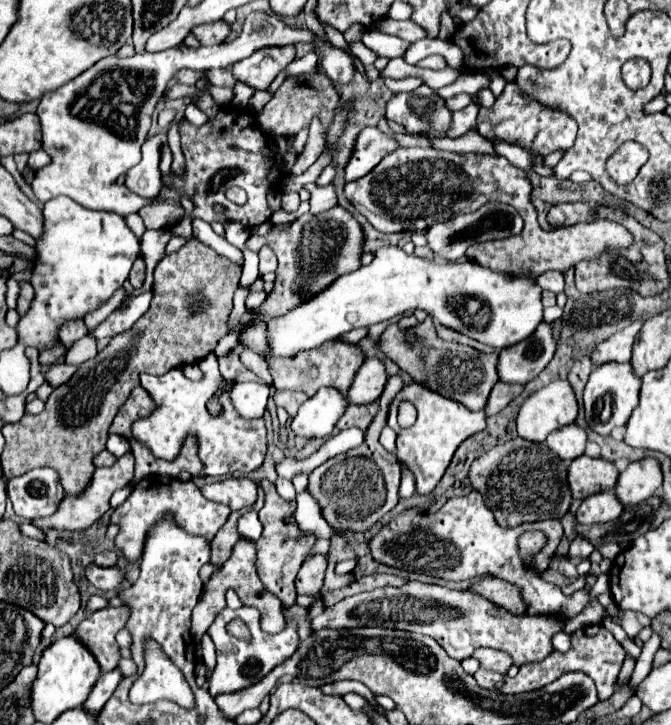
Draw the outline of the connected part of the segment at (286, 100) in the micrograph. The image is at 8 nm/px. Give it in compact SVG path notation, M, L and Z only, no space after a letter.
M322 72L314 76L288 76L282 86L274 92L272 100L256 112L256 124L268 134L298 134L302 128L308 128L312 118L324 110L338 110L342 104L338 90Z

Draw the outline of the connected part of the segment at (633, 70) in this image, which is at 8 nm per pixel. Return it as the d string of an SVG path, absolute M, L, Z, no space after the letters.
M642 58L628 60L621 69L622 78L629 88L642 88L648 84L648 62Z

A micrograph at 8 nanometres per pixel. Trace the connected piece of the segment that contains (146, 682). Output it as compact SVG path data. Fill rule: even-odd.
M152 638L144 640L144 664L142 674L130 688L132 702L172 700L182 708L196 708L194 694L184 675Z

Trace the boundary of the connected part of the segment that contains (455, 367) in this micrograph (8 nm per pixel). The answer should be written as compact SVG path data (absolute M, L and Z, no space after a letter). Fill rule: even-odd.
M426 318L424 322L406 330L400 330L398 324L390 324L380 336L380 348L392 362L400 366L400 370L408 372L414 382L424 384L426 388L436 390L438 394L452 398L470 410L482 410L486 406L492 386L498 382L498 374L496 374L498 352L484 354L472 346L464 346L458 342L444 342L436 334L432 318ZM422 362L424 362L426 380L422 378Z

